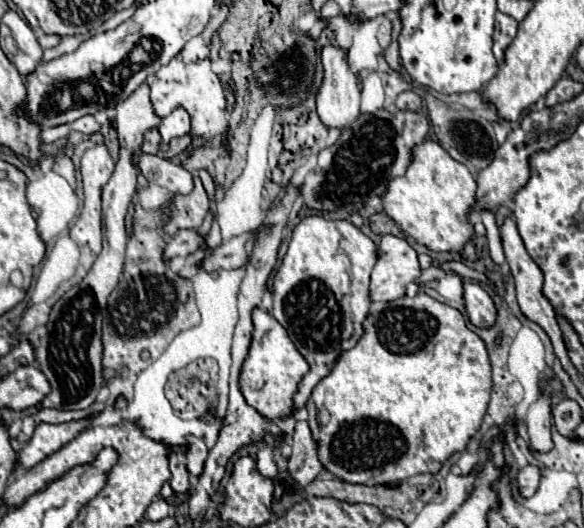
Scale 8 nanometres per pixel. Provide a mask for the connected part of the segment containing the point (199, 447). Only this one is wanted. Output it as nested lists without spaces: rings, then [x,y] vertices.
[[[188,437],[188,451],[186,451],[186,469],[200,477],[202,469],[204,469],[204,461],[206,461],[206,455],[208,455],[208,447],[202,439],[198,437]]]

